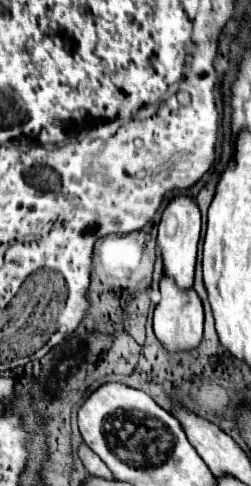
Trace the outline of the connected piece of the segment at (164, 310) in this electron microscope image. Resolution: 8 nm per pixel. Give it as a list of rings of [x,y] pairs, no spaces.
[[[163,274],[159,290],[161,290],[161,302],[155,306],[155,316],[153,316],[153,328],[157,338],[165,344],[169,352],[197,348],[203,334],[203,304],[199,294],[195,292],[195,288],[191,288],[191,294],[183,294],[183,290],[179,290],[179,286],[171,282],[171,278],[163,278]]]

